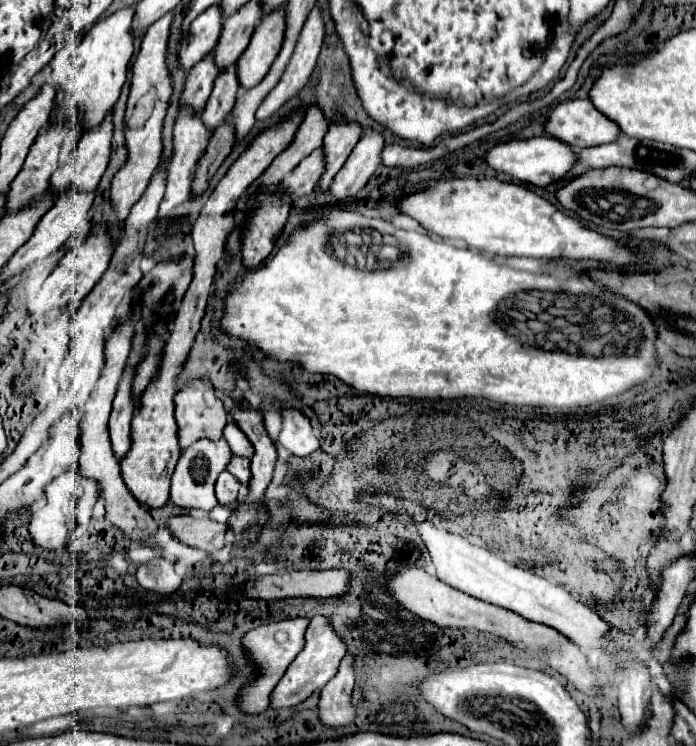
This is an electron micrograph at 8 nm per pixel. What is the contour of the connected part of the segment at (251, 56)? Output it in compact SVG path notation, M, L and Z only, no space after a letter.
M285 8L265 14L255 28L247 50L239 56L239 82L243 88L257 86L269 72L285 40Z

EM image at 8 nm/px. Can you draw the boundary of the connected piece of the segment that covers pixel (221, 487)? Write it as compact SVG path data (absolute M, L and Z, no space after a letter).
M225 470L217 480L215 492L217 492L219 504L235 504L237 502L237 494L239 494L239 480Z

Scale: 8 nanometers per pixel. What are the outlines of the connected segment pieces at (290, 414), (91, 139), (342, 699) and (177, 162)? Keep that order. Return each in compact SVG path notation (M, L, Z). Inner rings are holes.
M285 410L279 442L295 456L311 456L319 450L319 438L313 434L309 420L297 410Z
M113 108L111 112L103 118L101 124L93 126L91 130L87 130L79 144L77 144L77 150L73 152L73 156L63 164L59 166L53 176L51 176L51 182L49 182L49 188L53 188L57 192L57 196L61 196L65 190L71 190L71 188L79 188L79 190L93 190L97 188L107 164L109 164L109 156L111 156L111 138L113 138Z
M347 654L341 660L337 676L331 682L327 682L327 686L321 690L317 712L319 712L319 720L325 726L331 726L331 728L349 726L357 716L355 706L351 702L353 682L355 682L351 664L353 664L353 656Z
M183 106L183 110L177 116L175 130L173 130L173 156L169 164L169 176L167 176L167 190L163 196L163 202L159 206L159 220L165 220L171 216L175 206L179 206L183 200L189 198L191 194L191 184L193 184L193 170L197 168L197 162L201 160L201 154L205 152L205 146L209 142L209 130L201 122L201 112L195 112L191 106Z

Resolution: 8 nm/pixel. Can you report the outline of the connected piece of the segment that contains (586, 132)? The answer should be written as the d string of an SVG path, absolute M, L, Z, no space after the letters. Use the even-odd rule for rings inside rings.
M565 100L557 104L543 124L545 132L569 146L589 148L613 142L619 134L617 124L599 114L591 100Z

